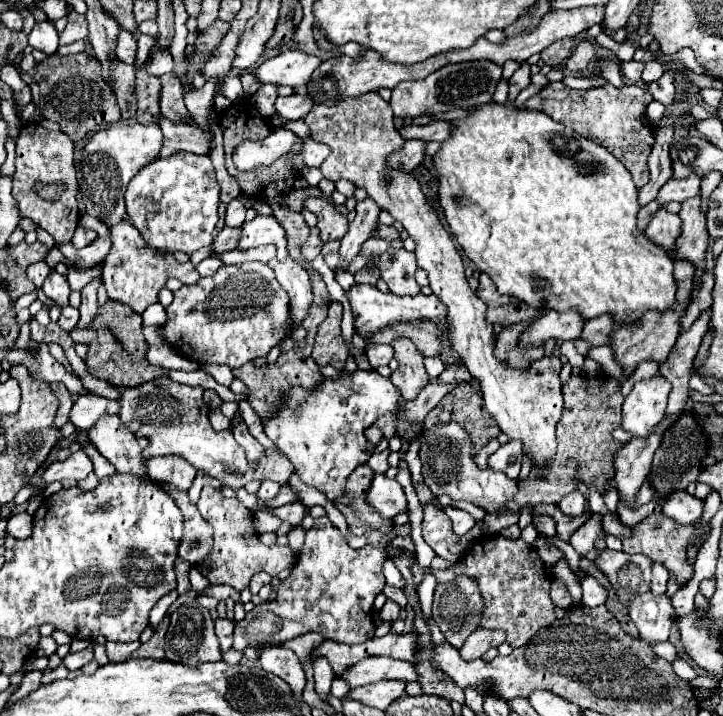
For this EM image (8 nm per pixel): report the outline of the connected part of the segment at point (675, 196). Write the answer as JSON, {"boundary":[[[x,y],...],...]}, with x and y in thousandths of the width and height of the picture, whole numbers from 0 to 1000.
{"boundary":[[[956,242],[947,250],[925,250],[925,256],[920,256],[920,261],[914,261],[909,281],[917,286],[925,281],[945,284],[947,278],[956,278],[967,270],[967,256],[970,256],[970,247],[964,242]]]}

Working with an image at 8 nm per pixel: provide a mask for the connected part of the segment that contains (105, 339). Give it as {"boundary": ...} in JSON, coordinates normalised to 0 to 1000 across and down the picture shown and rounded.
{"boundary":[[[148,420],[134,434],[134,446],[123,457],[134,457],[137,473],[134,479],[123,482],[123,496],[118,499],[118,507],[126,521],[142,521],[142,529],[151,535],[173,535],[173,538],[189,538],[201,529],[212,529],[225,524],[220,513],[212,513],[201,501],[203,476],[195,462],[195,440],[189,440],[181,429],[173,429],[170,423]]]}

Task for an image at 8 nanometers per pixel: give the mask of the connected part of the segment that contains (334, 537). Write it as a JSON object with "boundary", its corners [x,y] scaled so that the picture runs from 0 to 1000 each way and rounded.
{"boundary":[[[455,722],[436,725],[436,733],[425,742],[422,761],[402,803],[386,814],[380,853],[364,853],[353,862],[342,859],[336,867],[328,867],[322,906],[339,909],[342,904],[375,904],[425,881],[441,881],[450,892],[466,892],[480,901],[513,892],[519,884],[516,839],[533,817],[533,806],[527,800],[533,758],[549,749],[539,743],[521,761],[485,767]]]}

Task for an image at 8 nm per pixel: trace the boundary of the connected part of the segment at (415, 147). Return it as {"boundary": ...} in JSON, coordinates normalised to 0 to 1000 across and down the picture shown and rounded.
{"boundary":[[[566,194],[560,197],[557,208],[538,216],[535,228],[538,233],[544,236],[560,236],[560,239],[571,239],[582,230],[585,219],[588,219],[588,203],[591,197],[582,197],[582,194]]]}

